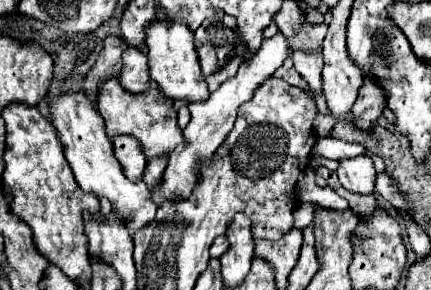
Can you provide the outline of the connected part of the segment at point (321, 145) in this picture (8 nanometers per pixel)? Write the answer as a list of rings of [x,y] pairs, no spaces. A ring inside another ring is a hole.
[[[319,138],[315,142],[313,156],[315,158],[331,158],[331,160],[343,160],[343,158],[353,158],[365,154],[365,148],[361,144],[349,144],[339,138]]]

